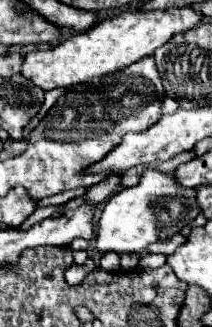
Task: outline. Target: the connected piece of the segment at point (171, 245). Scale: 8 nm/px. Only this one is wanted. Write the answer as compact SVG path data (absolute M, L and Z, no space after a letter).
M173 234L171 238L167 238L167 240L159 240L159 242L155 242L153 246L149 246L149 252L161 252L161 254L173 254L181 244L185 244L187 242L187 238L185 236L181 236L181 234Z

